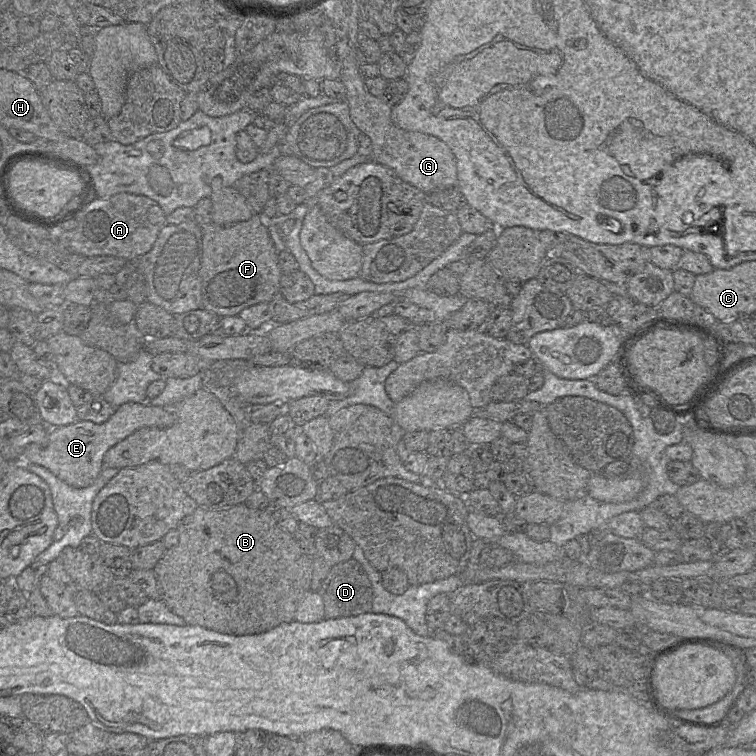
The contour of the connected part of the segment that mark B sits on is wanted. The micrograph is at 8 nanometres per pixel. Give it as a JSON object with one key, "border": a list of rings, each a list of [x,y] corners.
{"border":[[[245,503],[220,509],[205,509],[198,506],[192,514],[183,517],[177,528],[179,531],[178,543],[166,550],[153,569],[160,585],[160,598],[170,611],[184,619],[189,625],[200,626],[226,635],[260,634],[281,624],[295,621],[294,617],[298,605],[311,590],[313,558],[305,554],[292,534],[278,526],[271,511],[252,509]]]}

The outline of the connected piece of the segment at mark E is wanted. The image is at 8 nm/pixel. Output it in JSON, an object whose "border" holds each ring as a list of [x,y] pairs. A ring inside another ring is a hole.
{"border":[[[127,402],[118,406],[103,423],[77,420],[70,425],[50,428],[45,441],[26,448],[22,463],[43,466],[69,486],[85,488],[93,484],[103,470],[104,455],[111,447],[141,428],[168,428],[175,422],[176,414],[171,407]]]}

